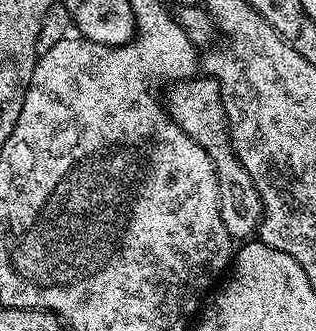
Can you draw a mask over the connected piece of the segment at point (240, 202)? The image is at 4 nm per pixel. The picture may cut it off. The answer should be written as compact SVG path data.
M194 75L187 81L176 82L170 89L173 90L164 94L163 104L171 119L175 119L175 123L179 123L179 127L183 127L183 131L187 131L187 135L191 135L191 139L195 139L203 151L207 151L217 172L221 188L223 227L227 227L227 235L237 243L256 238L261 228L261 217L265 214L263 199L259 199L255 179L247 175L247 167L243 167L239 155L235 155L219 83L208 75Z

